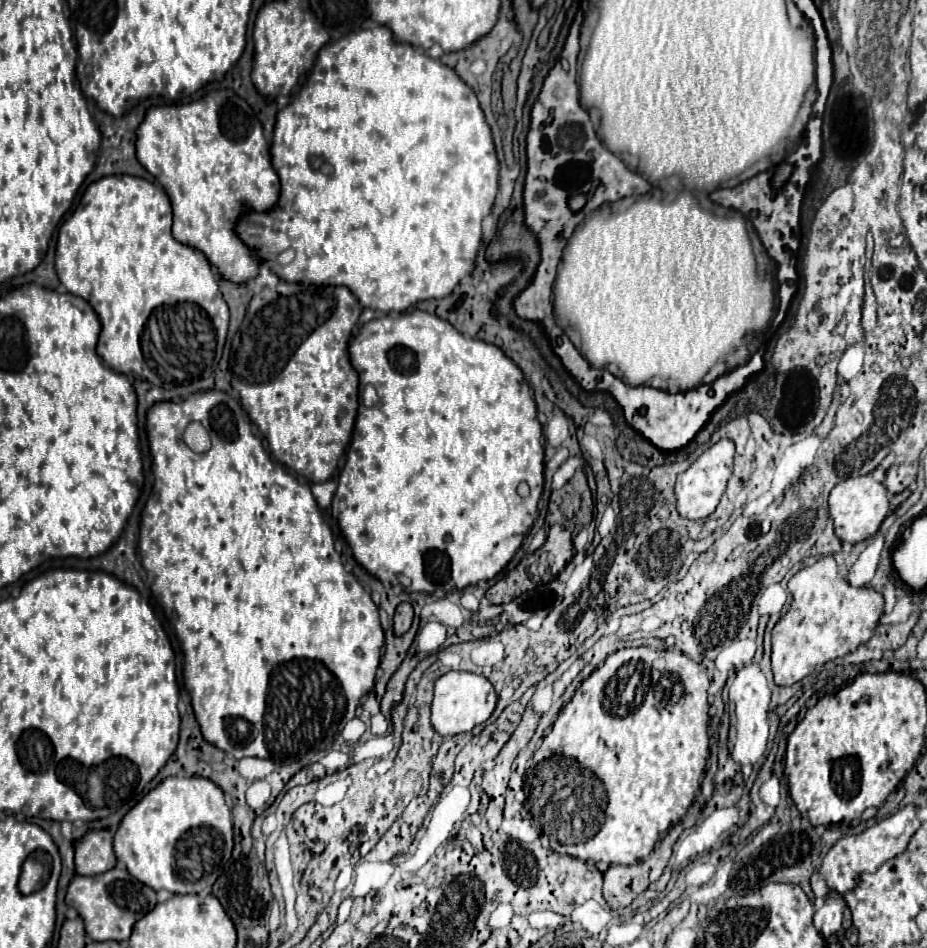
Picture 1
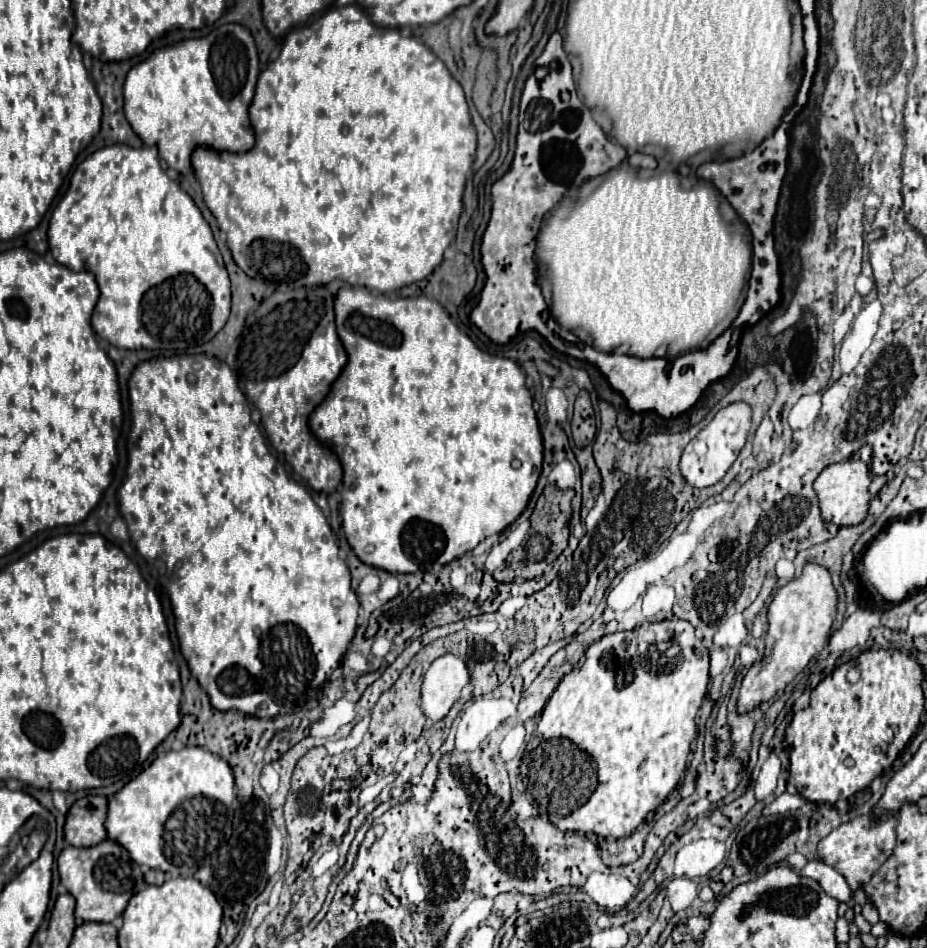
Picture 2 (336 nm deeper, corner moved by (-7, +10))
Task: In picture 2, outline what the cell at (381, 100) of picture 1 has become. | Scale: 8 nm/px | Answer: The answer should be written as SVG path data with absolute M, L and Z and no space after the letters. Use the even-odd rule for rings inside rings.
M358 6L330 8L310 24L292 28L286 34L280 56L258 76L256 92L250 104L250 122L256 136L252 150L232 154L198 146L192 152L192 168L202 186L204 202L214 214L220 230L226 232L234 262L250 278L264 282L298 282L298 286L327 284L340 278L352 286L358 284L368 290L390 292L426 278L442 262L442 254L454 240L458 218L462 214L462 192L476 152L476 130L470 120L462 86L450 76L444 62L426 44L418 42L418 38L404 38L396 28L376 26Z

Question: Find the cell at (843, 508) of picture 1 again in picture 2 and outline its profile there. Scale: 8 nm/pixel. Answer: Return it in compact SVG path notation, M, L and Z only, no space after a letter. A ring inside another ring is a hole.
M850 458L838 464L826 466L820 472L820 476L814 480L814 492L818 494L820 512L822 512L824 522L832 522L836 526L860 524L868 514L868 504L870 504L868 486L870 486L870 472L862 460Z

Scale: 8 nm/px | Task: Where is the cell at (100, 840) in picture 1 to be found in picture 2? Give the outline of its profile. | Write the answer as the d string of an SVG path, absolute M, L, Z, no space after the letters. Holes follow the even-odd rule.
M84 796L76 800L66 814L64 824L66 842L84 848L96 846L102 840L106 840L108 838L104 828L106 808L108 808L106 796Z

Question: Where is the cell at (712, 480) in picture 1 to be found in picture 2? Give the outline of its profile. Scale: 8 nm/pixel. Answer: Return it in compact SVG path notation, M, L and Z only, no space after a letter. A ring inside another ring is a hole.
M732 402L726 408L722 408L712 418L712 422L688 442L688 446L682 452L680 470L686 482L692 484L694 488L706 488L720 482L728 472L728 468L734 464L742 446L746 444L750 422L752 422L752 410L750 406L746 406L746 402Z

